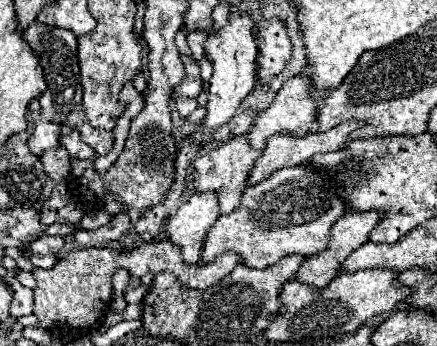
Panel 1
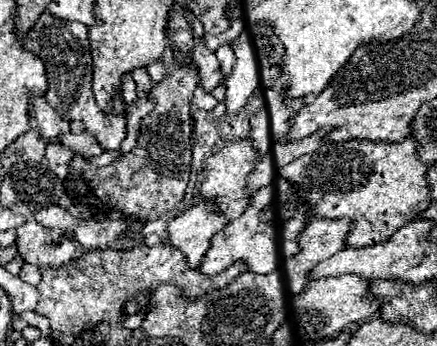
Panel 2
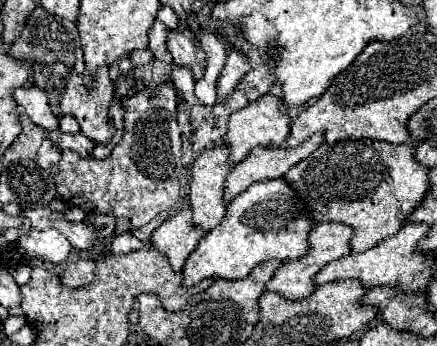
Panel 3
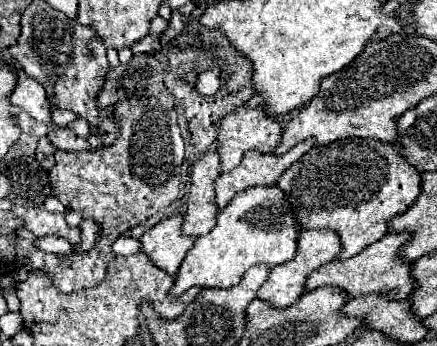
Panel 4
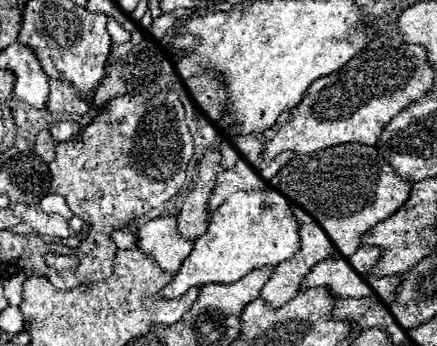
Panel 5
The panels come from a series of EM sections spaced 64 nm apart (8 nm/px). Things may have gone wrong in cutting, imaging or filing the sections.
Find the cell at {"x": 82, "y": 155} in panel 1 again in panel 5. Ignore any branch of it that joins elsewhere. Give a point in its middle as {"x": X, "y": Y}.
{"x": 65, "y": 131}

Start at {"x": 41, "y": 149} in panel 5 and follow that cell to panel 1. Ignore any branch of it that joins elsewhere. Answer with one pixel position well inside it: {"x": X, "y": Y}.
{"x": 57, "y": 162}

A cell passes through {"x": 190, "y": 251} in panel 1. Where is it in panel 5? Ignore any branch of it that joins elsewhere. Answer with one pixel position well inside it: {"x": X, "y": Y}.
{"x": 159, "y": 237}

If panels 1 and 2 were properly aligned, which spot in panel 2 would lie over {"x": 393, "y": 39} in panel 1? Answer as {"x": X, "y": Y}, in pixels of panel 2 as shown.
{"x": 384, "y": 40}

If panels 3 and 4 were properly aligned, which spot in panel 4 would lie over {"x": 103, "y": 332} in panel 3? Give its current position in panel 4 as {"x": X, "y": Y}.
{"x": 103, "y": 332}

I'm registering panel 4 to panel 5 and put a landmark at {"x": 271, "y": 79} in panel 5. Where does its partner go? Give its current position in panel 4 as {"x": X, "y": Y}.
{"x": 278, "y": 73}

